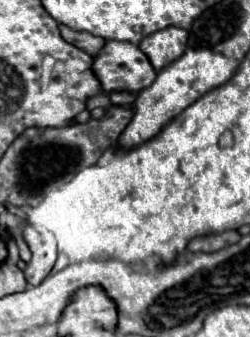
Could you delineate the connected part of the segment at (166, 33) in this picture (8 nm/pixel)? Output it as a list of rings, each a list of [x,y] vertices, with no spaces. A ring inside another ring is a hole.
[[[168,26],[164,30],[158,30],[158,32],[142,38],[142,42],[138,46],[148,56],[152,68],[158,72],[166,64],[170,64],[178,56],[182,56],[182,52],[186,50],[186,40],[188,40],[188,32],[184,28]]]

